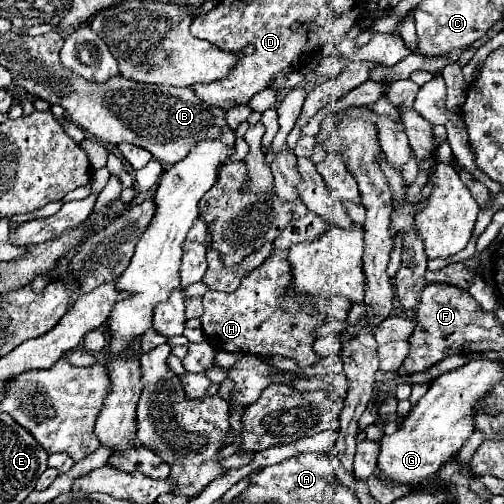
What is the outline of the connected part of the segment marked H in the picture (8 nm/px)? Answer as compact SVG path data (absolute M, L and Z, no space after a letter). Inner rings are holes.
M273 249L269 259L259 265L259 269L247 273L233 293L207 291L203 295L205 313L201 315L201 329L217 351L249 353L259 357L281 355L293 359L301 369L311 367L321 359L313 351L317 327L323 327L331 319L347 321L351 303L341 297L335 297L335 301L333 297L323 297L323 301L315 301L315 309L319 309L319 313L307 313L307 309L303 309L303 313L287 313L285 309L279 309L279 297L287 293L287 285L291 283L291 265L283 263L285 259L287 251Z

